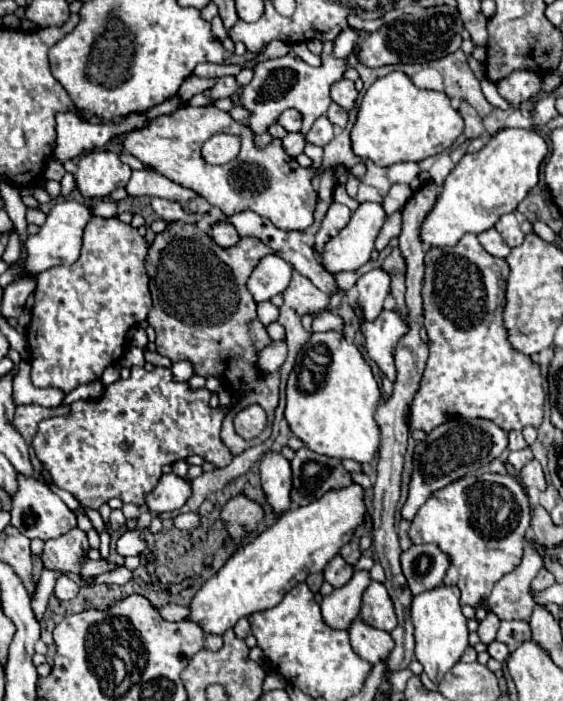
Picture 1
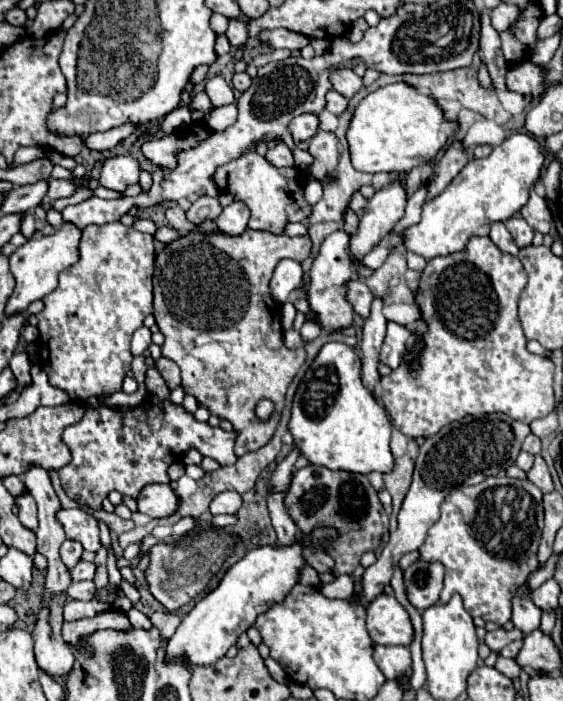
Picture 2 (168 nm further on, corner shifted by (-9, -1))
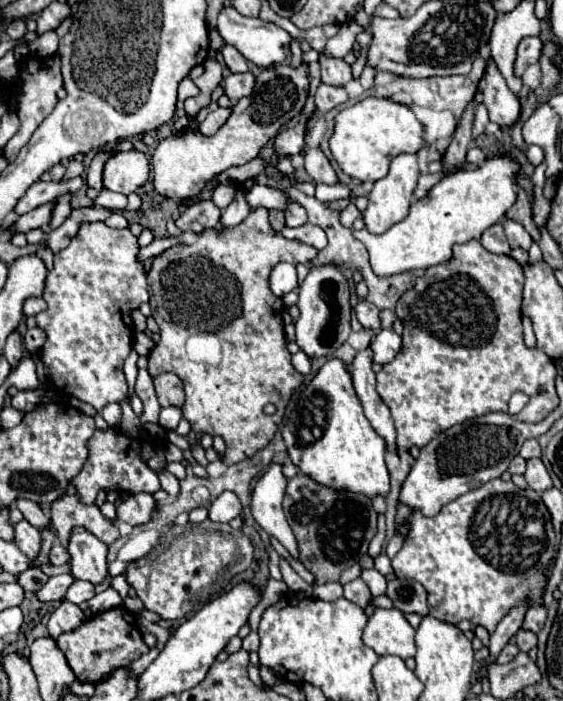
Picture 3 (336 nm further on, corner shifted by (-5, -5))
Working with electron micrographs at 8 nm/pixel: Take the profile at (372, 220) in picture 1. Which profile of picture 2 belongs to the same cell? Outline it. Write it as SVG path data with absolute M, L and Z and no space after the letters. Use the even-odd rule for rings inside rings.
M394 181L388 187L376 191L374 197L368 199L356 233L350 237L350 259L362 263L364 255L370 253L380 243L380 239L392 231L394 223L404 215L404 207L406 193L400 181Z

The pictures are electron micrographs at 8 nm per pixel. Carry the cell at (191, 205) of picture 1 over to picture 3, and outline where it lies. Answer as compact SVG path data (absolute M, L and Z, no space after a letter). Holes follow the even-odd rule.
M200 201L188 207L178 219L176 227L184 233L202 233L204 229L216 227L220 223L220 209L212 201Z

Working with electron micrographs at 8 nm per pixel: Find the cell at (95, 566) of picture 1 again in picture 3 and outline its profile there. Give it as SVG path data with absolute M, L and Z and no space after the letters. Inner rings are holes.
M64 573L64 575L56 575L56 577L50 577L48 583L46 583L36 595L38 595L38 599L44 601L44 603L50 603L50 601L62 601L64 595L66 595L66 591L68 591L68 587L70 587L72 583L74 583L72 575L68 575L68 573Z

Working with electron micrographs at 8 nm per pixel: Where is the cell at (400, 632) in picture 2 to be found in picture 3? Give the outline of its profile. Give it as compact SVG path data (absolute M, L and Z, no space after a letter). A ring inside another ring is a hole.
M376 609L364 629L364 643L376 651L376 655L398 655L400 659L414 657L414 627L408 623L402 611Z

